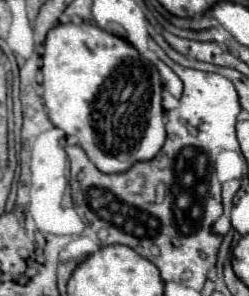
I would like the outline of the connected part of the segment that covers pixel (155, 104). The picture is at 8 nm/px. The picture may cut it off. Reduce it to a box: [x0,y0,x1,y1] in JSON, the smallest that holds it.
[42,23,164,173]

